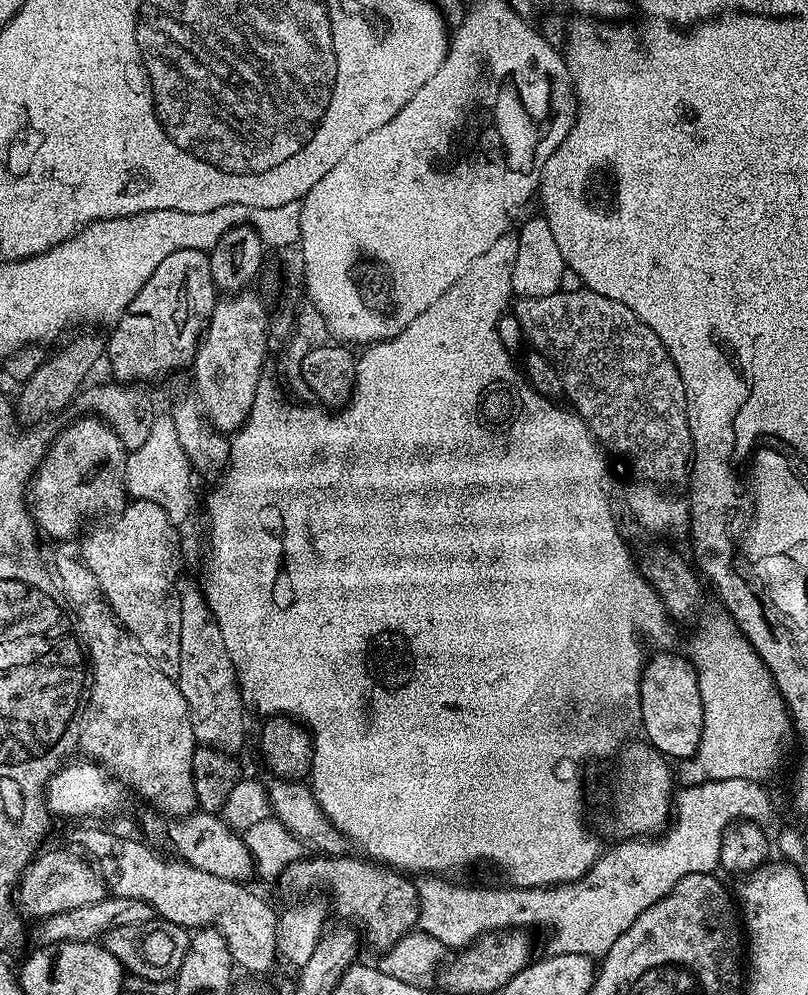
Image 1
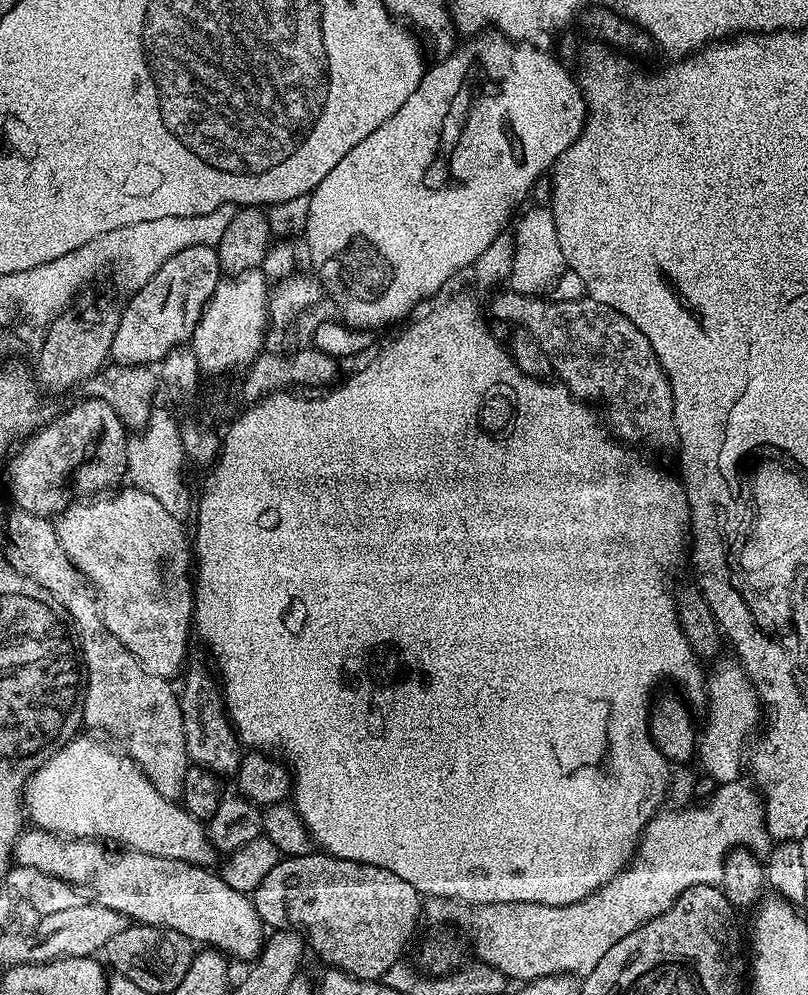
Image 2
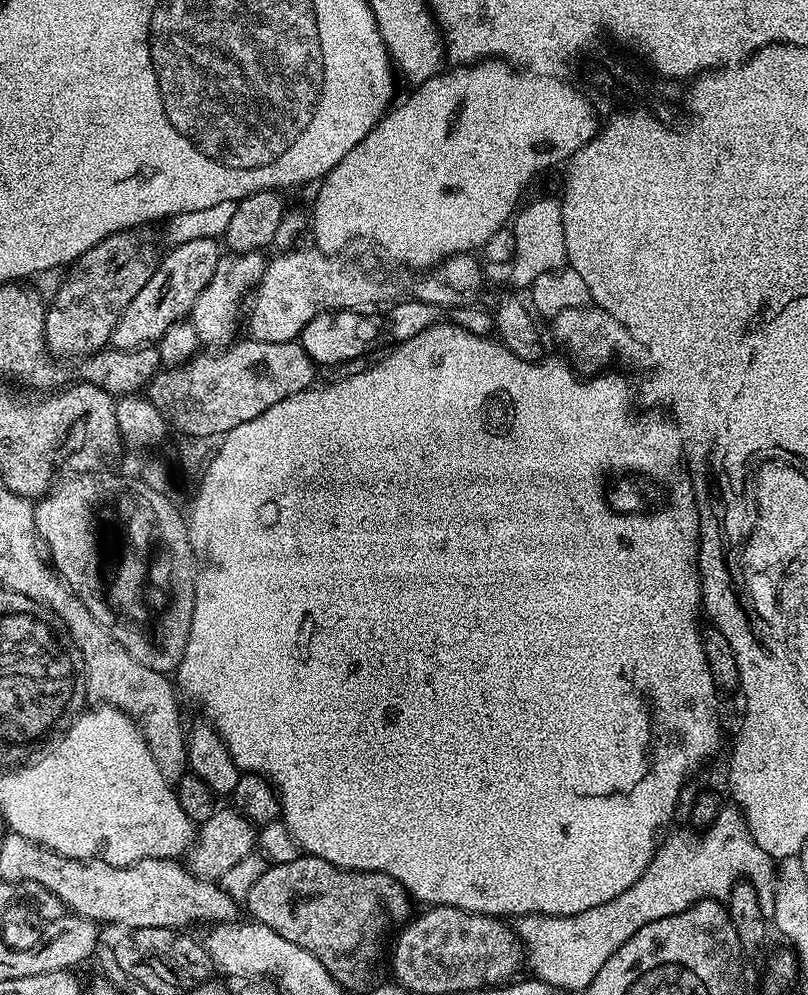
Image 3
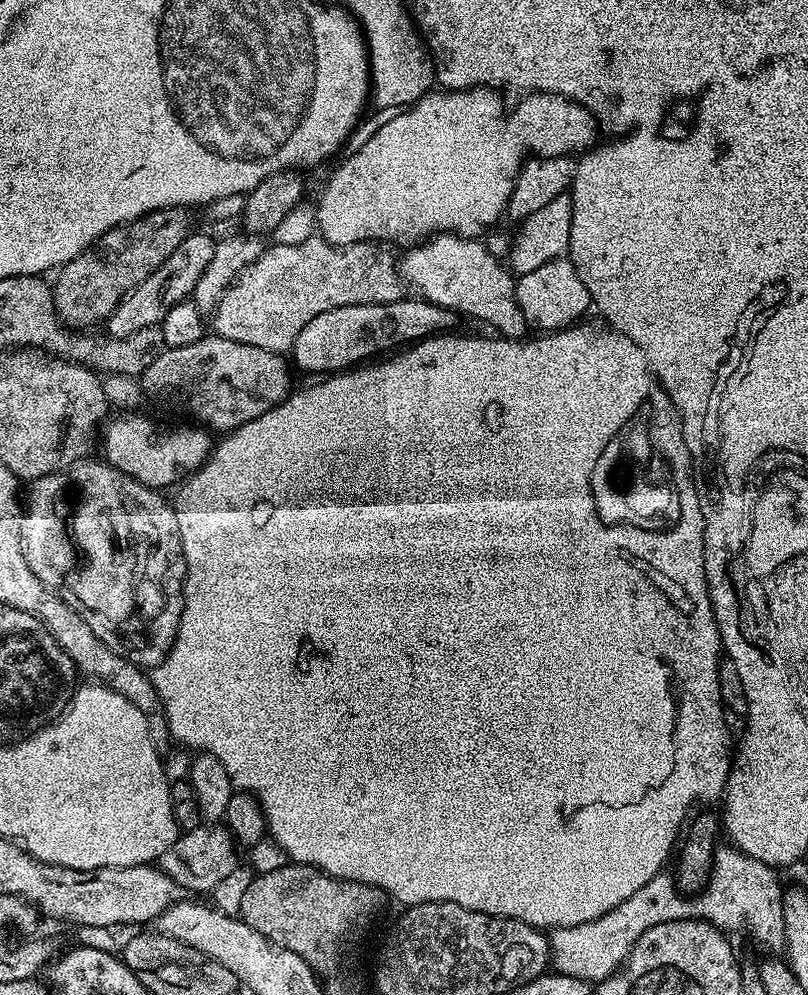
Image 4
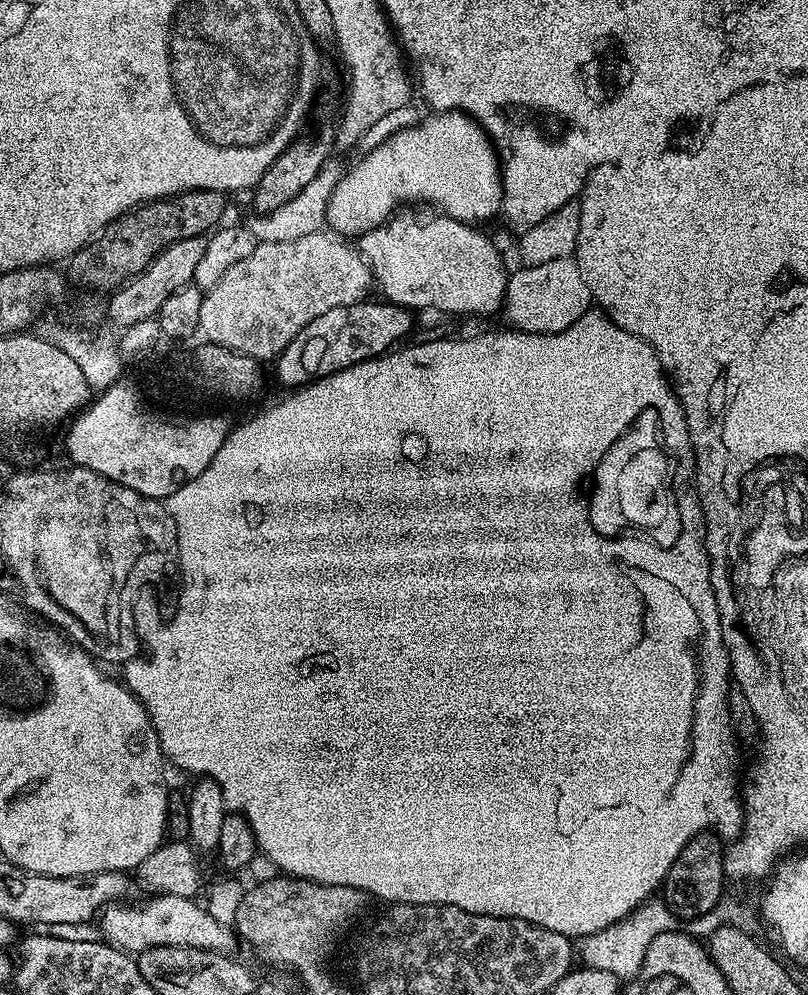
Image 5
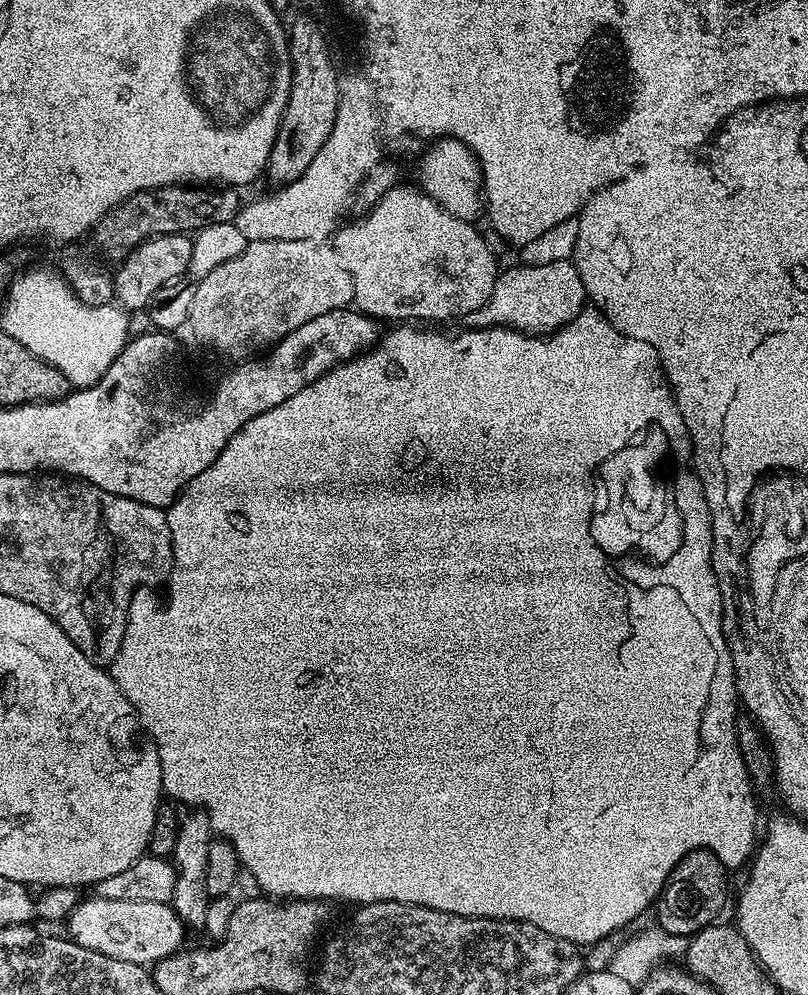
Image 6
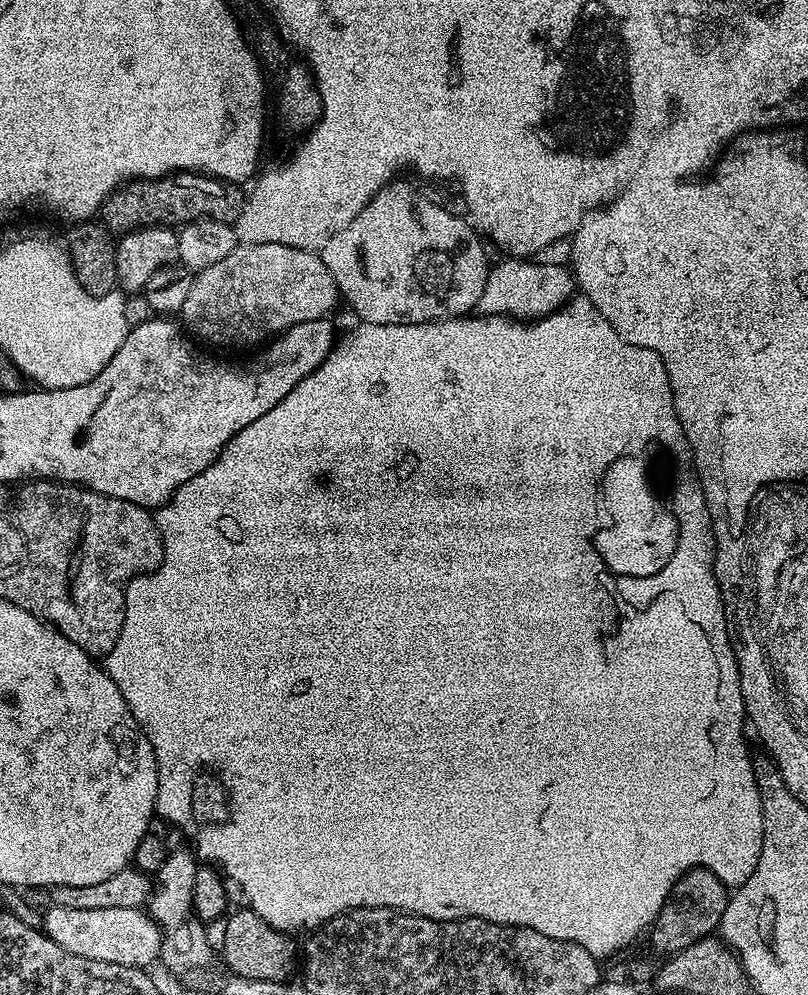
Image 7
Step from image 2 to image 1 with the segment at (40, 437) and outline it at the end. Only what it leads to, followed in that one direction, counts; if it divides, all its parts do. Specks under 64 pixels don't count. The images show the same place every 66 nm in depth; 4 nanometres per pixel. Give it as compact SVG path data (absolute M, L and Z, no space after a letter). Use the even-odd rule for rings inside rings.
M91 414L73 419L48 445L43 460L26 489L28 511L37 529L56 540L68 540L80 528L83 516L104 516L123 511L124 480L116 480L112 468L124 468L126 452L118 434Z

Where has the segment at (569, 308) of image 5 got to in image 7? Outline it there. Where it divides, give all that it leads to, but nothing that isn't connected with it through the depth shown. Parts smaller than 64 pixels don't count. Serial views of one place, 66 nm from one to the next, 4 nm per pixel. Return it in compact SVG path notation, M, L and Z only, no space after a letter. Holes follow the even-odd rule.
M506 258L489 269L485 289L476 303L479 316L511 316L519 320L539 319L559 311L576 290L575 279L566 266L547 265L528 258Z

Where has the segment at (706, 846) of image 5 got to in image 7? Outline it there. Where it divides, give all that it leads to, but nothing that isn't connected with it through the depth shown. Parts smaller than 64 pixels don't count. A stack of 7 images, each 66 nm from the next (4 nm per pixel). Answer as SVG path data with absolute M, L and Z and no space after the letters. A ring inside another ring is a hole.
M694 868L684 873L672 888L668 900L649 929L651 944L669 956L681 952L698 940L709 937L720 925L728 898L727 887L712 872L704 868Z

